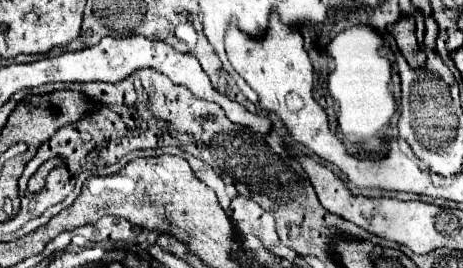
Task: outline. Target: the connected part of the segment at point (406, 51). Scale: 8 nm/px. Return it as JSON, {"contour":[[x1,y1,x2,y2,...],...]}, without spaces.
{"contour":[[401,17,395,25,389,25,389,33,397,41,397,47,399,47,401,55,407,59,407,63,413,69,425,65,425,53,417,45,415,21,411,17]]}

